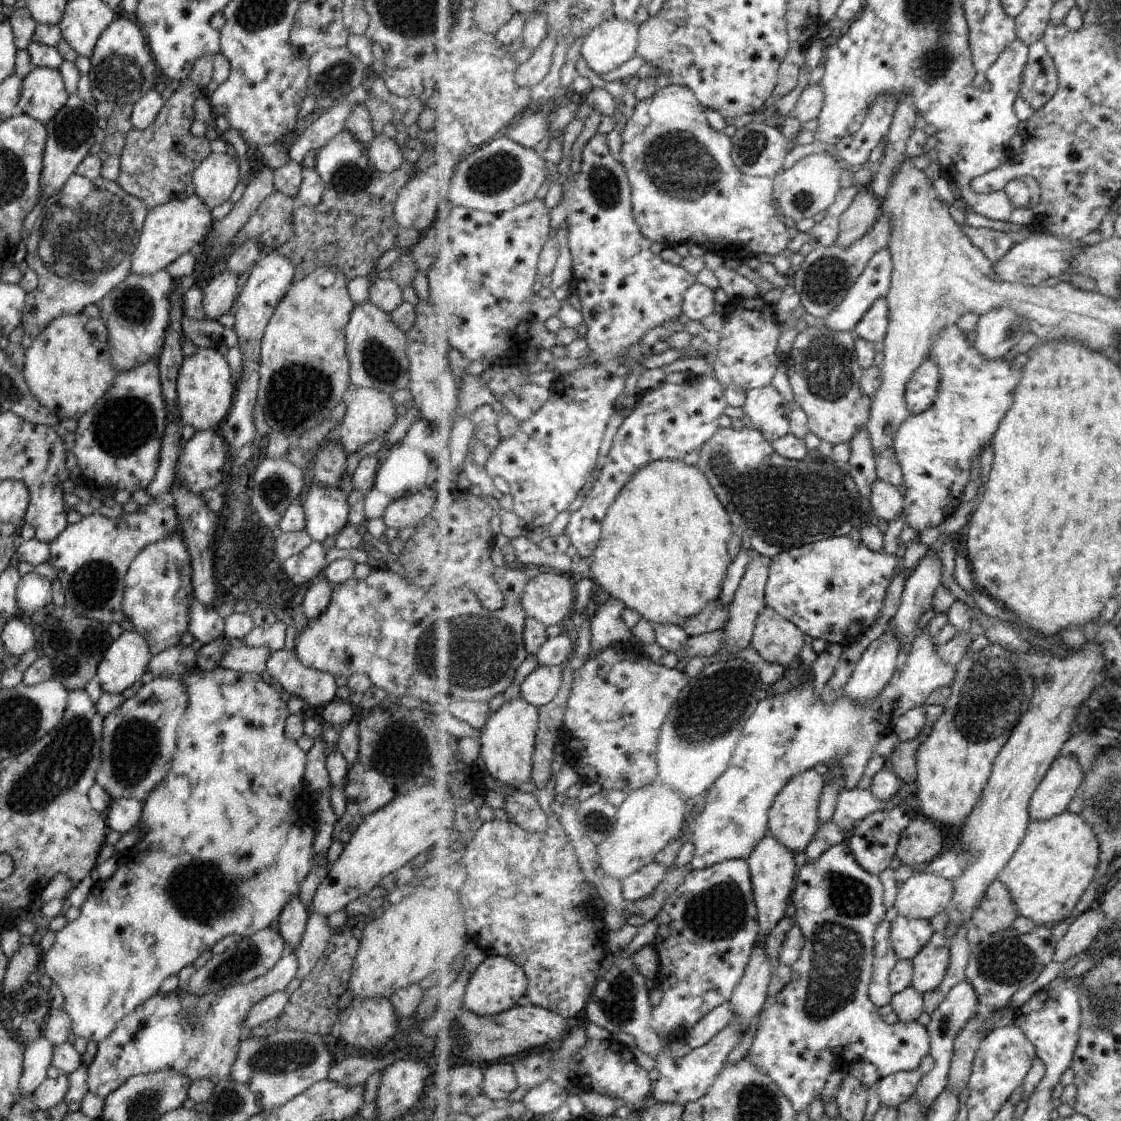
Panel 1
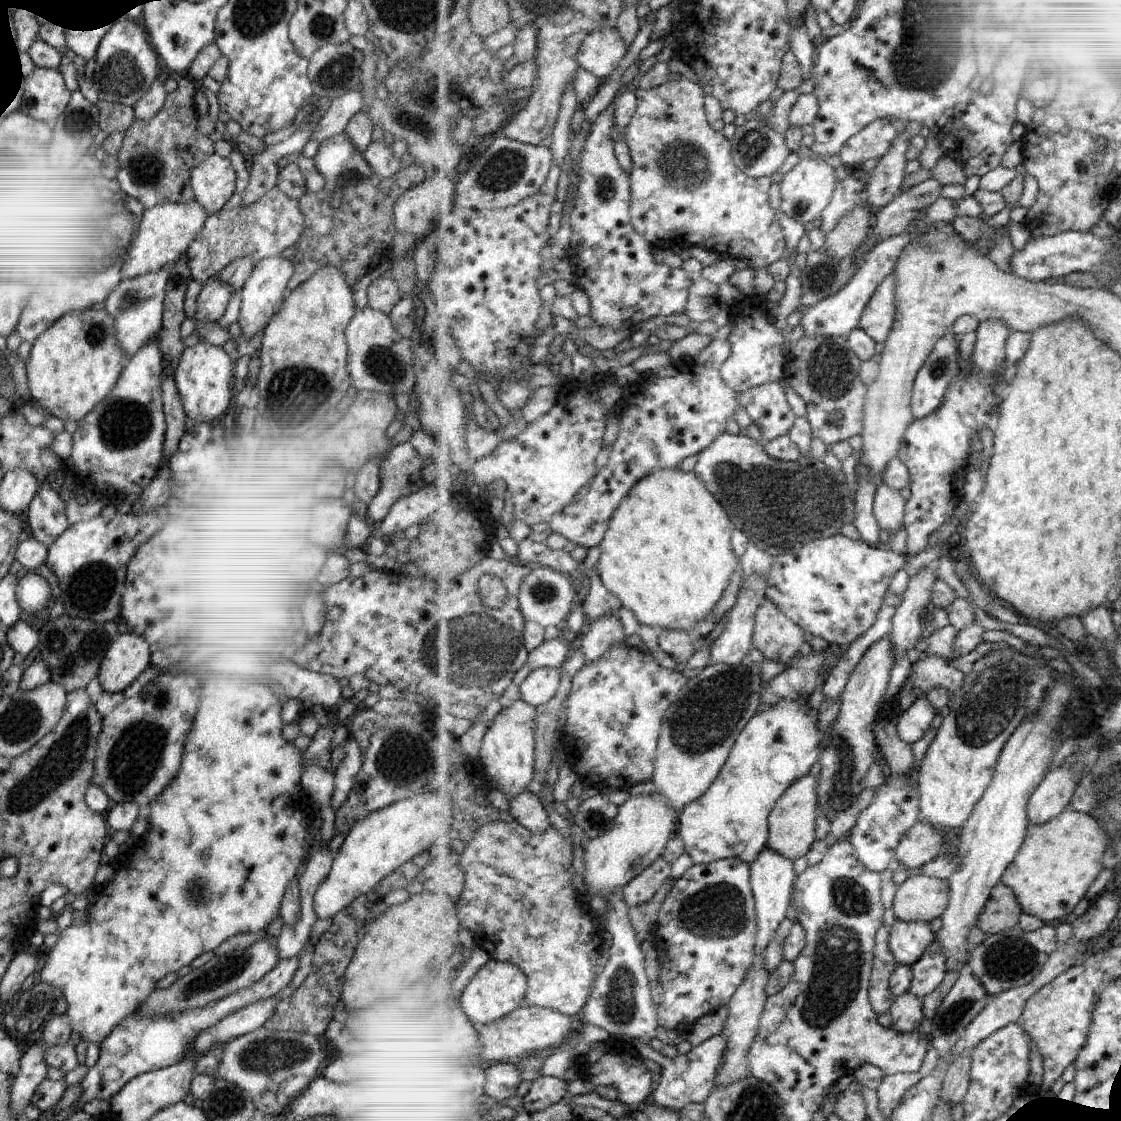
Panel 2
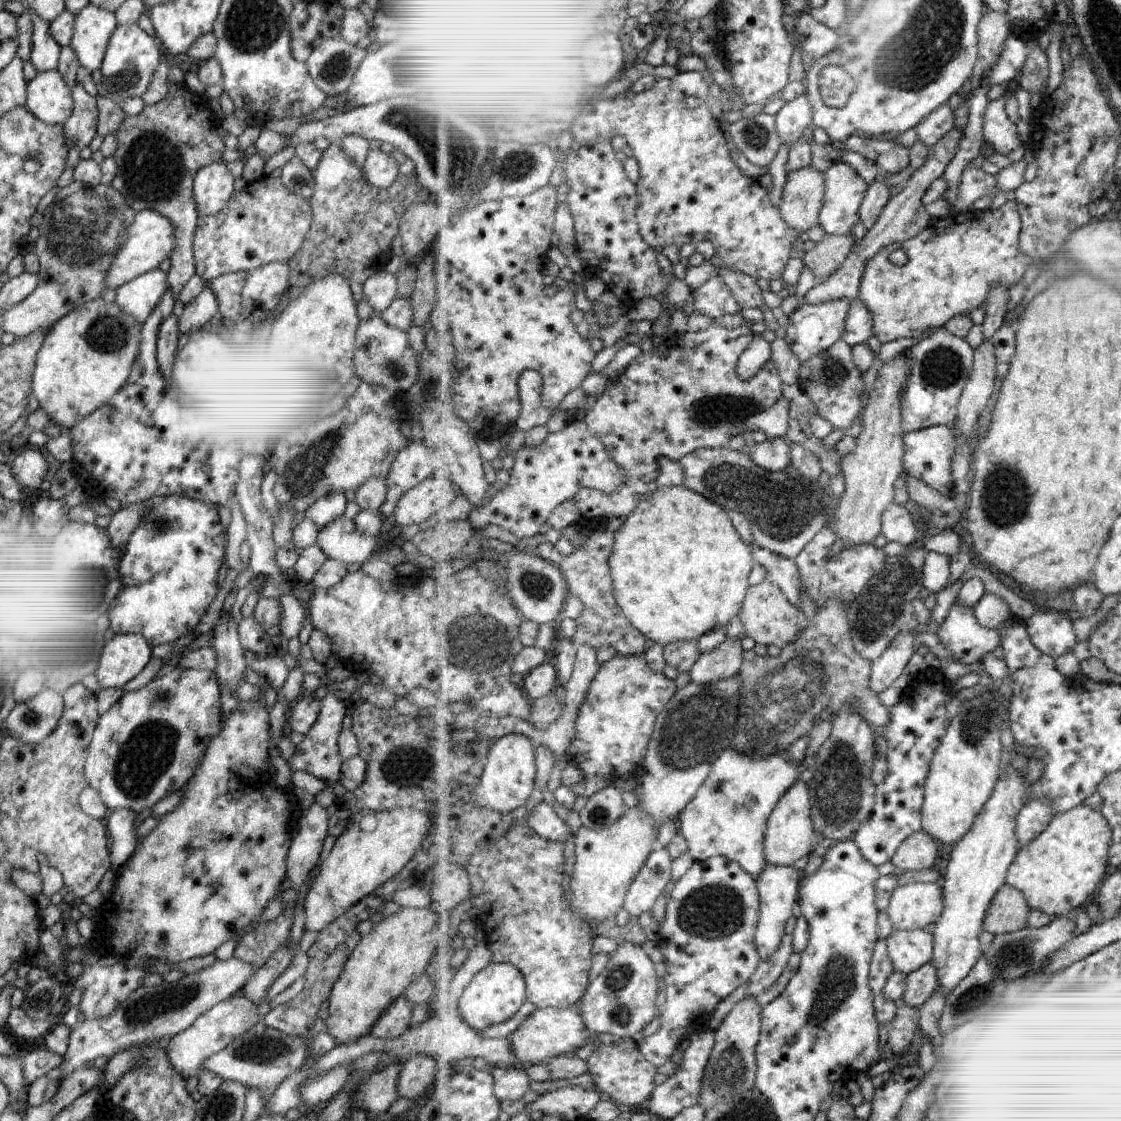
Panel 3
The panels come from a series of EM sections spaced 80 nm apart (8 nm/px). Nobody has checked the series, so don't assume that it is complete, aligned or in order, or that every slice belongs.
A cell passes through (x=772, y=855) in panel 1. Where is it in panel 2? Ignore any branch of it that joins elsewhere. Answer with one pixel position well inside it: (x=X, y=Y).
(x=773, y=878)

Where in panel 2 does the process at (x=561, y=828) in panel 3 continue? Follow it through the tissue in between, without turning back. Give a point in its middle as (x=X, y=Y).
(x=530, y=810)

